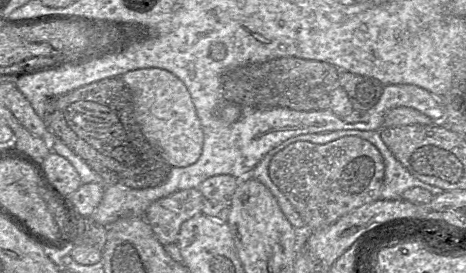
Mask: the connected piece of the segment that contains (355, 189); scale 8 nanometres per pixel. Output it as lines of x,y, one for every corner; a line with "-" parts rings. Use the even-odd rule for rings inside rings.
357,136
342,137
326,144
298,141
273,156
269,176
299,213
306,230
314,232
381,198
385,161
372,143

